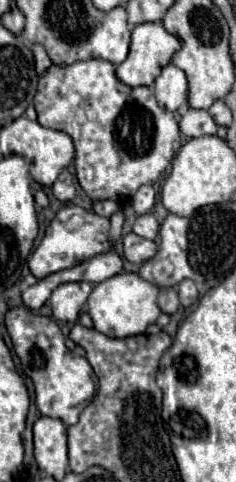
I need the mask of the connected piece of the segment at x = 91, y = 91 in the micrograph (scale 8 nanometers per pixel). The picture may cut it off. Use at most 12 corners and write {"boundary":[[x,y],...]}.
{"boundary":[[103,58],[53,64],[33,104],[73,138],[93,202],[129,200],[181,146],[179,114]]}

